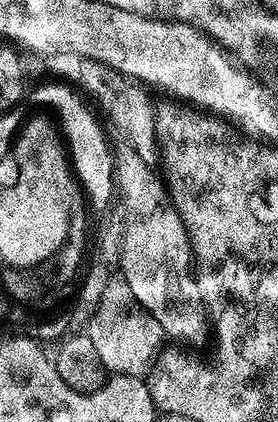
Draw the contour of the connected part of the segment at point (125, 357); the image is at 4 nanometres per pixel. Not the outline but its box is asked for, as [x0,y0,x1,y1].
[93,281,165,377]

